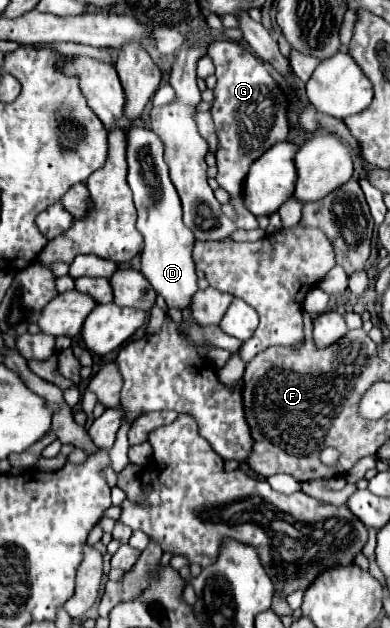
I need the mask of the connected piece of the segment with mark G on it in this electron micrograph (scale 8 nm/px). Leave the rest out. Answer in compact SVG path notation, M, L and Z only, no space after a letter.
M212 41L208 47L208 55L216 65L218 85L214 89L214 105L212 119L218 135L218 175L216 181L222 189L226 189L232 197L232 205L238 213L238 229L256 229L256 217L242 203L242 185L250 171L250 165L266 153L272 145L286 141L288 135L288 119L286 119L286 95L274 83L264 63L234 41Z

